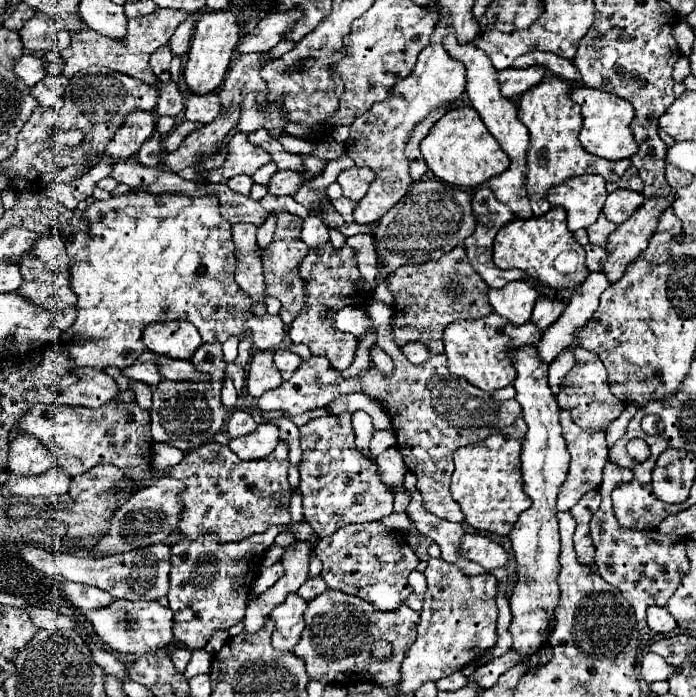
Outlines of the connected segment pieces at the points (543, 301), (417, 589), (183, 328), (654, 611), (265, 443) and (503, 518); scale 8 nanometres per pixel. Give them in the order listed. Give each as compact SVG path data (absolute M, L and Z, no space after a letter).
M538 297L536 305L534 305L534 313L532 313L532 321L538 325L540 331L548 329L564 311L564 303L560 299L552 299L552 297Z
M412 571L408 576L408 583L413 588L413 592L417 594L423 594L426 591L426 579L424 575L418 571Z
M188 321L146 325L142 341L146 349L174 359L190 359L196 353L196 349L202 345L198 329Z
M650 607L646 621L654 633L670 633L676 627L676 619L664 607Z
M272 423L258 425L258 429L252 435L246 437L236 437L230 439L228 447L244 461L254 461L254 459L264 459L272 449L278 445L278 427Z
M518 417L512 427L494 433L494 437L488 437L476 445L460 447L454 453L456 469L452 473L450 491L454 501L460 503L466 523L478 531L508 535L514 529L520 513L530 505L528 495L522 491L520 475L520 445L524 433L526 423L522 417Z

